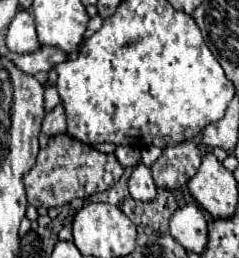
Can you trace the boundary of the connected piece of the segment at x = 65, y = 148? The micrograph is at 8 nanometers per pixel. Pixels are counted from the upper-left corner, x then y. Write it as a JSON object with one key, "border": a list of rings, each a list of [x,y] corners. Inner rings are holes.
{"border":[[[54,135],[48,139],[48,145],[40,149],[34,167],[22,177],[26,187],[28,203],[34,207],[60,207],[72,199],[86,199],[98,191],[106,191],[110,185],[104,183],[104,173],[112,173],[118,181],[124,173],[124,167],[118,163],[116,155],[106,155],[96,151],[92,145],[82,143],[70,135]]]}

